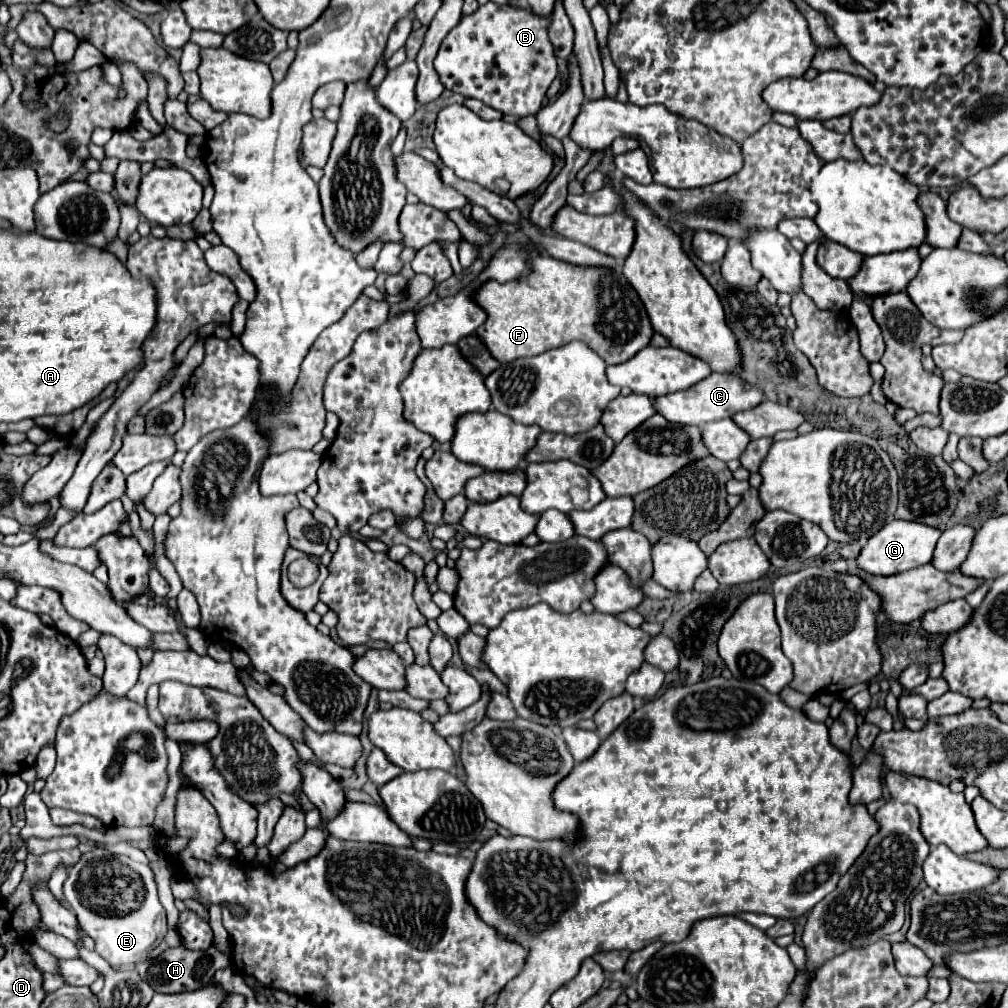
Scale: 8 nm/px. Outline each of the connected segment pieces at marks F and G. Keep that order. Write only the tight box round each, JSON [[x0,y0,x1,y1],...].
[[476,256,654,364],[856,520,942,576]]

